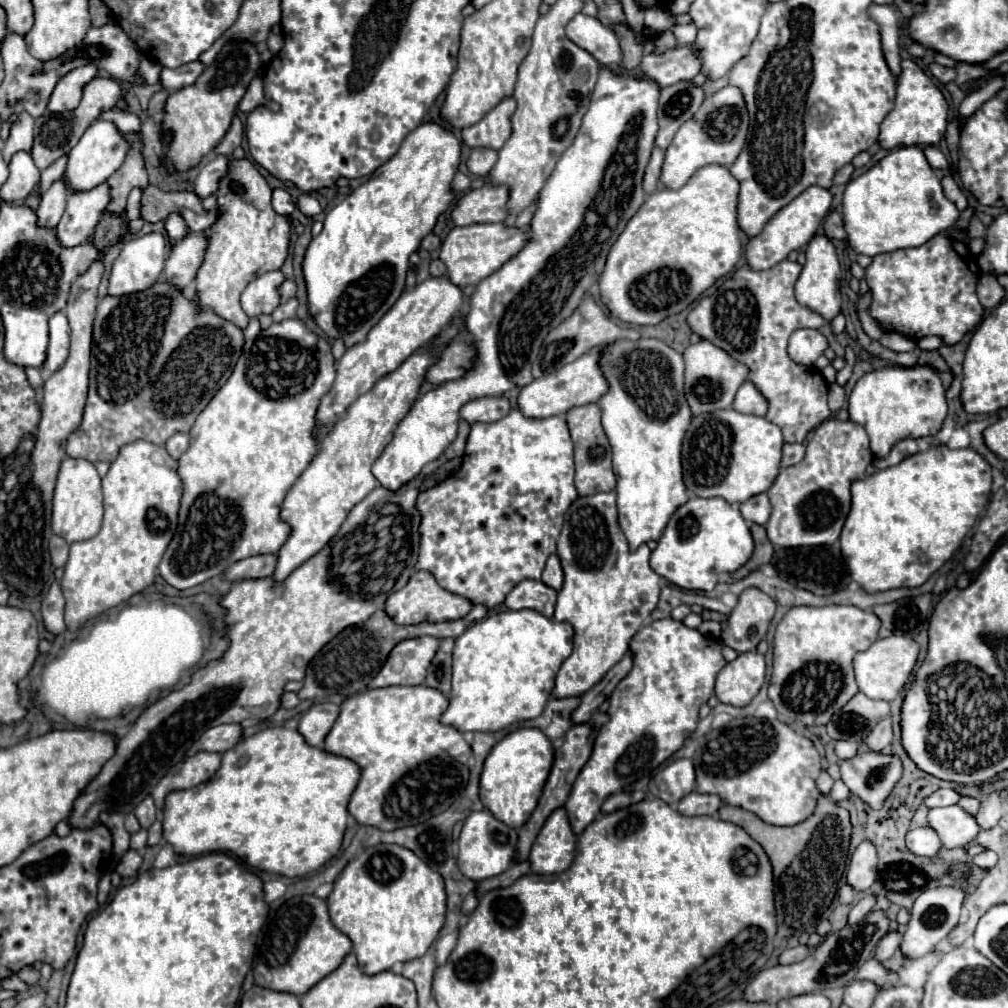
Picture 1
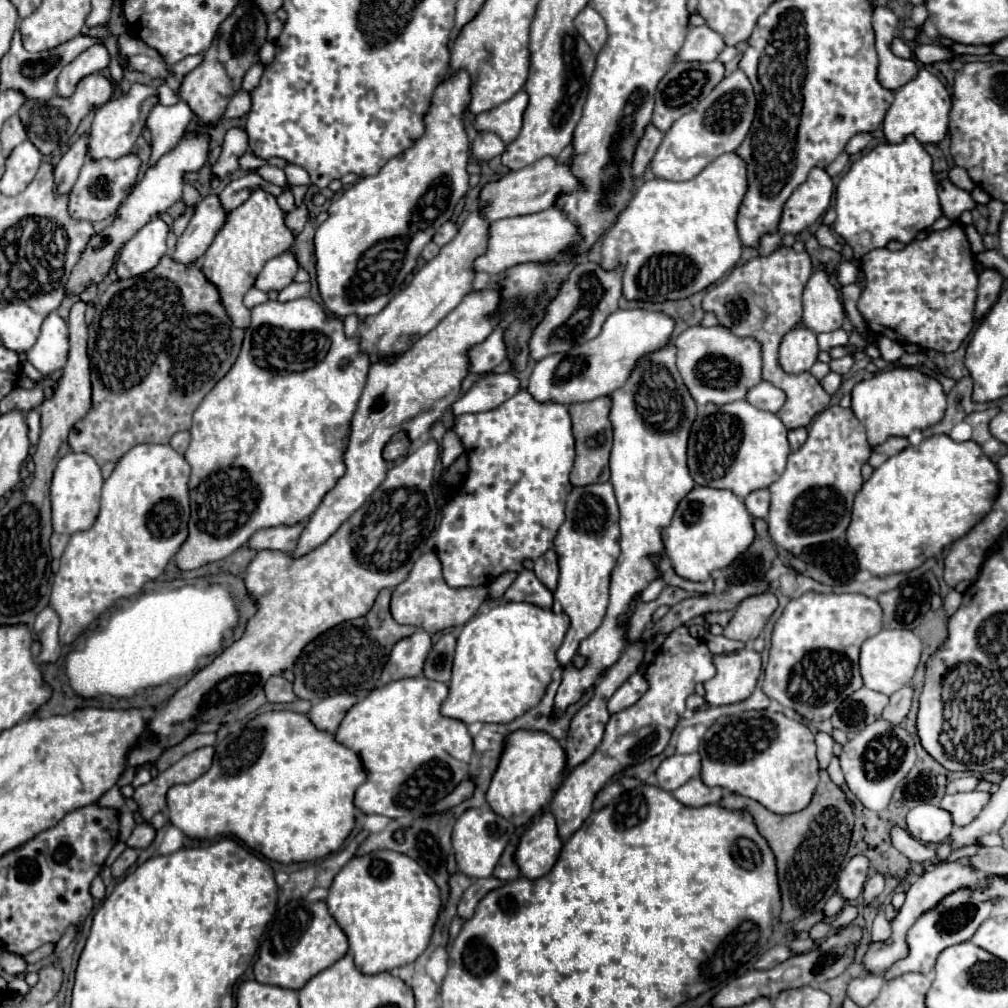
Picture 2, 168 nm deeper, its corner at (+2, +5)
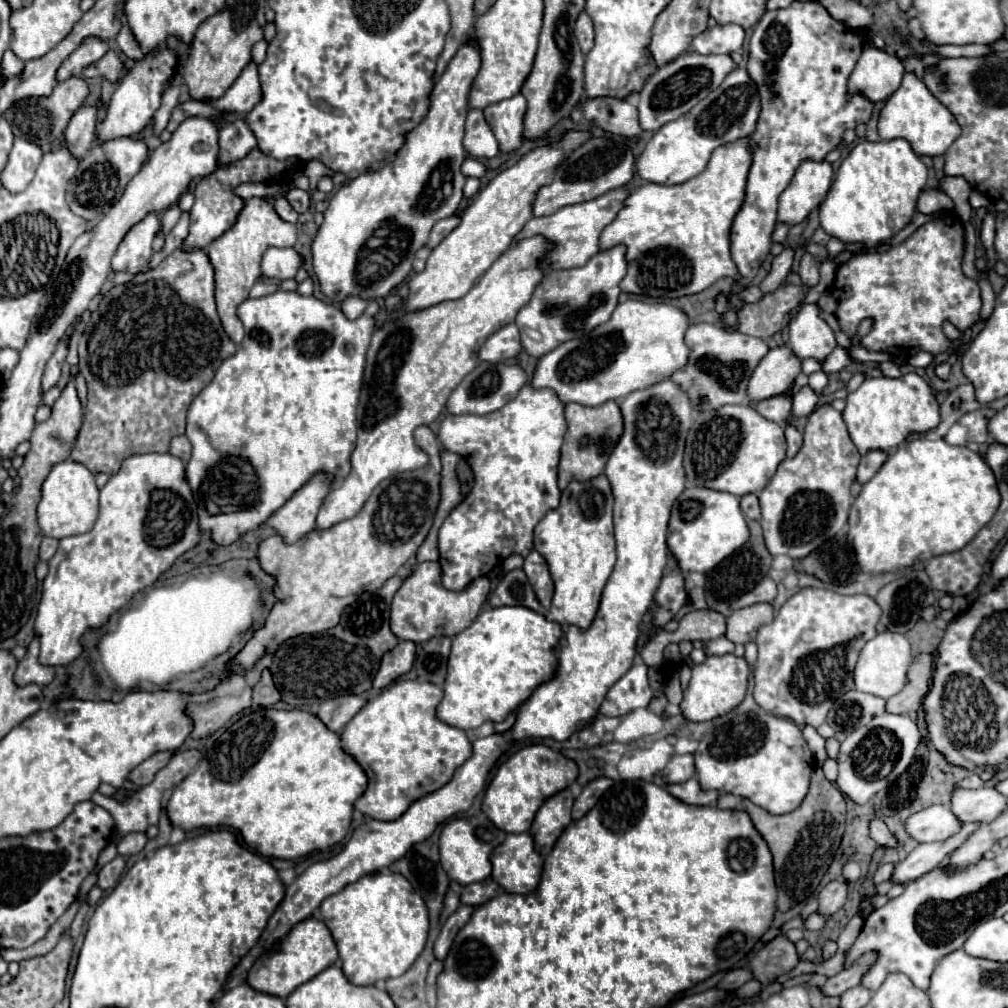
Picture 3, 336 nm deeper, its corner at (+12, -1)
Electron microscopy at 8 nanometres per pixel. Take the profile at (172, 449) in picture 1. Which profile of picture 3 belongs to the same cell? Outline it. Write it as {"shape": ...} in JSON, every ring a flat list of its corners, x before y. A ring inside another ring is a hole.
{"shape":[[185,435,175,437,175,439,171,441,169,453,175,455,175,457,179,457,183,463,187,463,187,461,191,459,191,443,189,443,189,439,187,439]]}

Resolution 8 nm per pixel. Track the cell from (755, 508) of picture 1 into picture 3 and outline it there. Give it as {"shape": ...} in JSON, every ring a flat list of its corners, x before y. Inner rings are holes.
{"shape":[[743,495,741,497,741,509,749,519,759,519,761,509,759,509,759,499,757,495]]}

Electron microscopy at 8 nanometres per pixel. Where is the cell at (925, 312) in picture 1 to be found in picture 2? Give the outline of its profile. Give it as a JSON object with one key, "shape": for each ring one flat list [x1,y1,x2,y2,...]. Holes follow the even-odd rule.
{"shape":[[955,223,945,231,933,231,927,239,911,241,901,251,873,249,863,257,861,269,865,271,867,285,857,303,867,327,877,335,885,335,897,343,919,343,923,349,933,349,941,353,955,351,963,339,971,333,975,319,975,299,977,299,977,269,975,253,969,247,963,225]]}

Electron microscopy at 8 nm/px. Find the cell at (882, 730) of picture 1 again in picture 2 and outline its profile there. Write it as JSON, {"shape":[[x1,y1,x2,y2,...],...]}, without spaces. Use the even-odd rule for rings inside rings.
{"shape":[[909,685,903,687,901,691,893,693,889,699,889,705,883,711,883,719,889,721,891,725,899,725,911,707,911,695,913,695,913,689]]}

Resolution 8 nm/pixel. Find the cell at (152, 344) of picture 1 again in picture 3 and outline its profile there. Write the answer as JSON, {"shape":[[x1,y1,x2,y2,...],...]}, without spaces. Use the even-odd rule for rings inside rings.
{"shape":[[175,249,157,269,113,287,91,313,87,329,79,339,79,369,87,379,89,403,71,459,85,465,93,475,115,475,121,461,131,455,167,453,171,439,185,433,185,417,191,399,235,351,237,345,223,331,215,311,213,265,205,249]]}

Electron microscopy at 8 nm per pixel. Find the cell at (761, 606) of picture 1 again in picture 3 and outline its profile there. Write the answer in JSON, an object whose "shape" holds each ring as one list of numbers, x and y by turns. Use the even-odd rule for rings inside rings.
{"shape":[[755,603,743,609,737,609,727,619,725,637,733,643,749,643,755,639,759,627,769,625,775,619,771,603]]}

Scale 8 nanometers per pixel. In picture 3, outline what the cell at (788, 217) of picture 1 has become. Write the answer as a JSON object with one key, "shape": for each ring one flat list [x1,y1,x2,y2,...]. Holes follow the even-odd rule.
{"shape":[[801,161,791,183,779,195,777,219,787,225,801,223,815,207,821,205,831,181,833,165,829,161]]}

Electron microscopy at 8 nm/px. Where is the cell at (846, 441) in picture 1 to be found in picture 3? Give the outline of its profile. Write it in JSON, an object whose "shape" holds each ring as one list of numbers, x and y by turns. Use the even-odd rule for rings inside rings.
{"shape":[[831,405,817,407,809,415,803,437,801,451,793,459,785,459,769,485,759,493,765,545,771,555,789,555,791,559,807,557,843,529,853,501,849,489,861,459,843,415]]}

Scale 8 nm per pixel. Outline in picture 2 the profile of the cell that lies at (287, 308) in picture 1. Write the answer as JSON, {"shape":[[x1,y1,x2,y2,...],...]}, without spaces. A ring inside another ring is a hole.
{"shape":[[291,283,287,289,283,289,277,297,279,303,287,303,287,301,293,301,293,299,301,299,309,293,309,283]]}

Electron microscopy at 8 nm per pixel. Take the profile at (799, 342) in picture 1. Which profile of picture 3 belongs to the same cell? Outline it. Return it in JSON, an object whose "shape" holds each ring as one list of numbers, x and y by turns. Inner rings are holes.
{"shape":[[787,345,771,349,753,371,747,385,747,401,759,403,763,399,783,395,791,389,793,379,801,371,801,361]]}

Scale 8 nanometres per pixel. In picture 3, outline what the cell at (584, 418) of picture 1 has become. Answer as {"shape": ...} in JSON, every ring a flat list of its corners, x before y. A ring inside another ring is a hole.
{"shape":[[609,401,601,407,585,407,579,403,565,405,567,417,567,433,561,447,561,461,559,461,559,487,565,489,573,479,585,481,593,479,603,473,609,453,617,445,623,435,623,415,617,401]]}

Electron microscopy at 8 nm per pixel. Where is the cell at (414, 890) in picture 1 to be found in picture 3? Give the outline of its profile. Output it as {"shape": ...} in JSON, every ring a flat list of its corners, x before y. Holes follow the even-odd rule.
{"shape":[[379,871,361,877,321,903,321,917,329,927,341,959,341,969,353,985,373,985,379,979,401,977,427,941,429,917,423,899,397,873]]}

